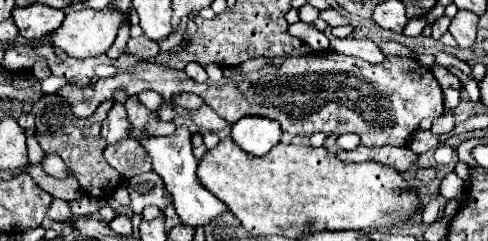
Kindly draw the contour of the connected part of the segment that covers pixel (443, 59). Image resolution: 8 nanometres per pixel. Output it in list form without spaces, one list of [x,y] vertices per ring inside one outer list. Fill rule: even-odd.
[[[439,52],[436,54],[434,65],[440,65],[446,68],[455,67],[468,77],[471,75],[471,68],[467,63],[460,61],[458,58],[445,52]]]

